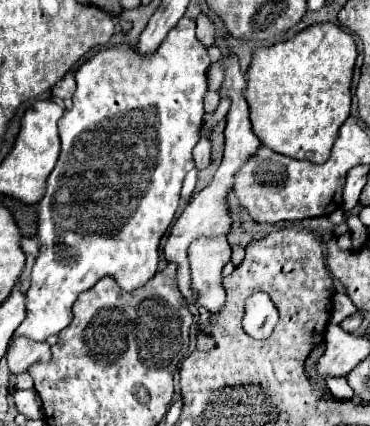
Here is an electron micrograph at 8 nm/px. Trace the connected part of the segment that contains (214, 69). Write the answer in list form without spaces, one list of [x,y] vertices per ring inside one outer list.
[[[222,59],[210,65],[210,73],[208,73],[208,89],[210,91],[218,91],[222,83]]]

